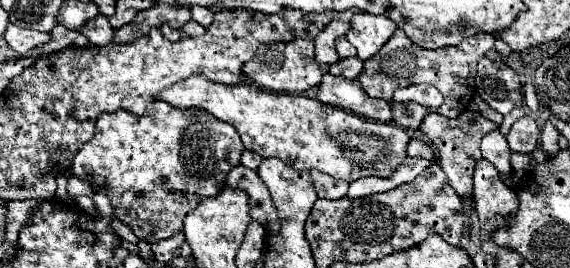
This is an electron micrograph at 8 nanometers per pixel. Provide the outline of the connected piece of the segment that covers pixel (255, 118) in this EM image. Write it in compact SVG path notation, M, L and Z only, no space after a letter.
M191 75L189 79L161 91L159 99L179 109L195 107L209 111L239 131L245 149L255 151L261 157L277 157L297 171L317 169L351 183L371 175L391 177L391 173L407 159L407 141L411 135L403 127L393 123L375 123L305 95L265 91L249 81L241 85L225 85L215 83L205 75Z

